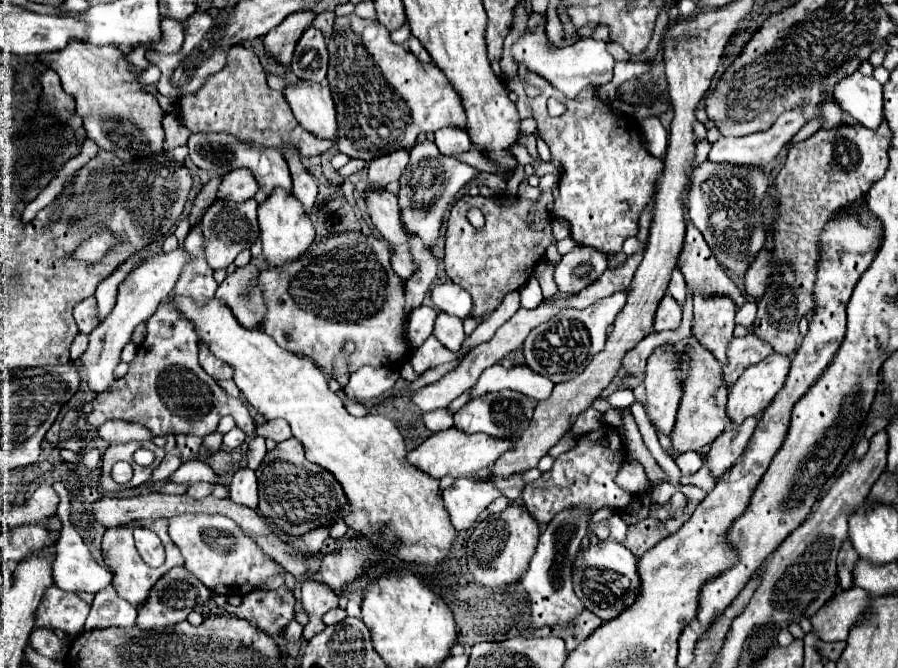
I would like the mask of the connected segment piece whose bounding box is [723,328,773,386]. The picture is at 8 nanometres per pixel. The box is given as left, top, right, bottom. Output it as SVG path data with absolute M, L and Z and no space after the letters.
M751 328L745 338L733 338L727 346L727 364L723 366L723 378L725 378L727 386L733 386L737 382L737 378L749 366L761 362L771 352L773 352L771 346L767 346L767 342L755 338Z

